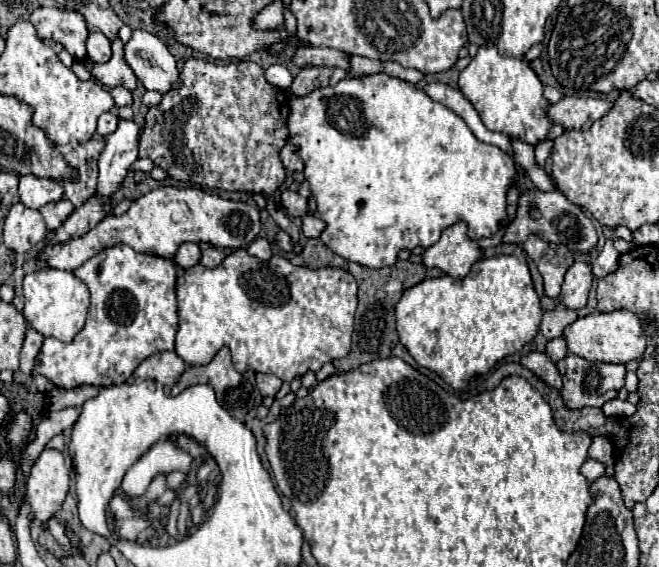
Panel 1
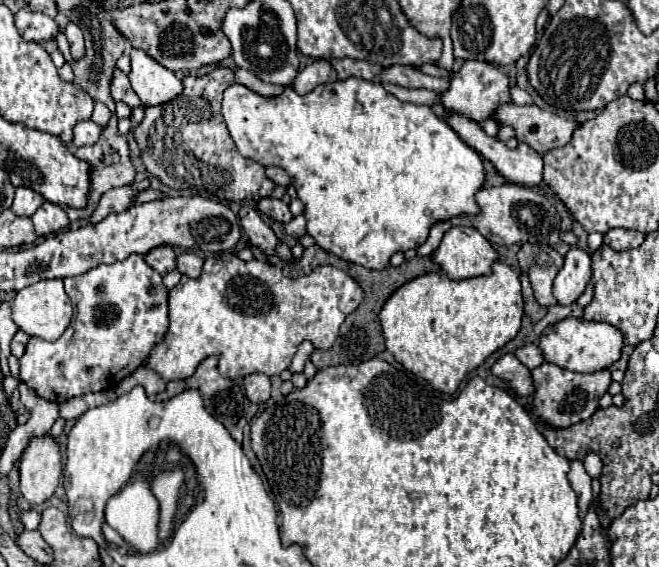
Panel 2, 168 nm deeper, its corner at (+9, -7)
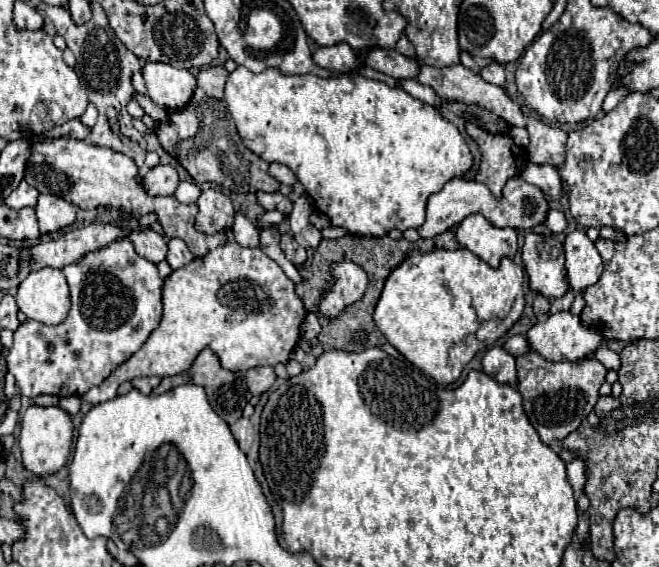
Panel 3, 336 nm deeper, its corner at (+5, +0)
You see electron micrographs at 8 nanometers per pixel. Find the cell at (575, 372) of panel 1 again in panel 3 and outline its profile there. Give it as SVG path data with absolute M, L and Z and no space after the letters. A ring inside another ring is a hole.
M536 352L516 358L518 392L524 398L524 410L536 428L540 440L548 446L558 446L562 438L574 432L582 420L594 410L600 398L600 386L606 380L606 366L596 358L582 358L578 362L550 362Z

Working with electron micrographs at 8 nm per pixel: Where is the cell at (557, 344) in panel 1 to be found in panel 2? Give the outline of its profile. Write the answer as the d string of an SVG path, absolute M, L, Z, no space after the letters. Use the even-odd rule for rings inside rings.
M532 343L532 345L524 345L524 347L516 349L516 351L514 351L514 355L516 355L516 357L518 357L518 361L520 361L522 365L526 365L528 369L540 367L540 365L544 363L542 353L540 353L540 349L538 349L534 343Z

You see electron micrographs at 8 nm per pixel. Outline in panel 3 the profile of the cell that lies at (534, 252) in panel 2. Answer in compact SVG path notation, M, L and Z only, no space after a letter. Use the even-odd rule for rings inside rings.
M534 232L526 234L522 246L522 262L534 292L540 292L550 300L568 292L568 284L564 280L564 250L562 242L558 242L554 236L542 236Z

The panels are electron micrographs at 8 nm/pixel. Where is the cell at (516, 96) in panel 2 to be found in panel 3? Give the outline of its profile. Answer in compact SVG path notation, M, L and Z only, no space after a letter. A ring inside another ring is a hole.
M490 64L486 68L482 68L480 76L486 80L486 82L492 82L500 88L506 88L506 74L504 74L504 68L500 64Z

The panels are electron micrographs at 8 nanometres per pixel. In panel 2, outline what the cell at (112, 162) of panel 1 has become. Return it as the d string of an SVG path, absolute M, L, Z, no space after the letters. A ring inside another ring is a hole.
M96 103L96 107L94 107L94 115L90 117L94 123L98 123L98 125L106 125L108 123L108 119L110 119L110 111L108 111L108 107L104 105L104 103Z

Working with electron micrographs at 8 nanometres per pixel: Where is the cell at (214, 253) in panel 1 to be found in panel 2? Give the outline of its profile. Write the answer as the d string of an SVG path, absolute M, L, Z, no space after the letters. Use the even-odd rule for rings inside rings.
M194 253L176 255L176 269L188 277L198 277L202 271L202 259Z

